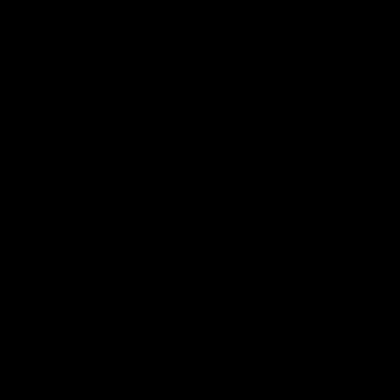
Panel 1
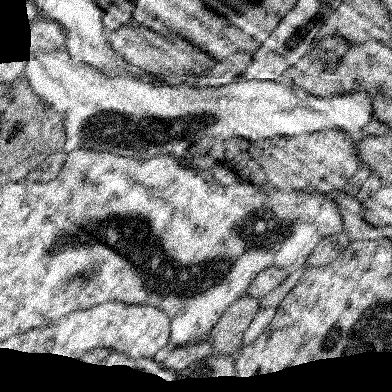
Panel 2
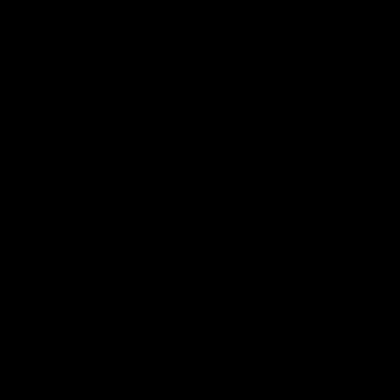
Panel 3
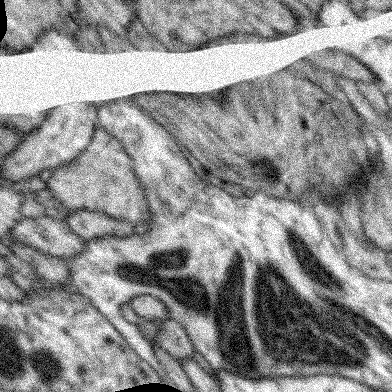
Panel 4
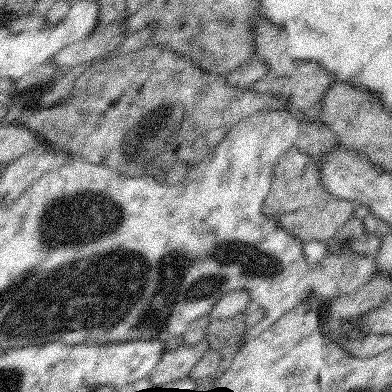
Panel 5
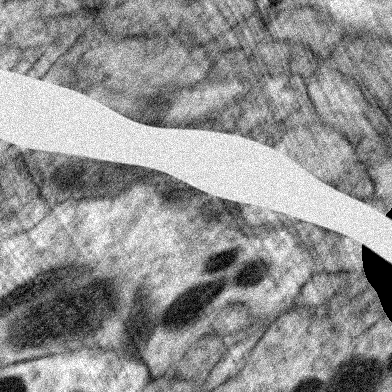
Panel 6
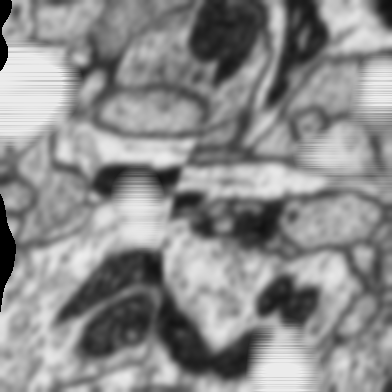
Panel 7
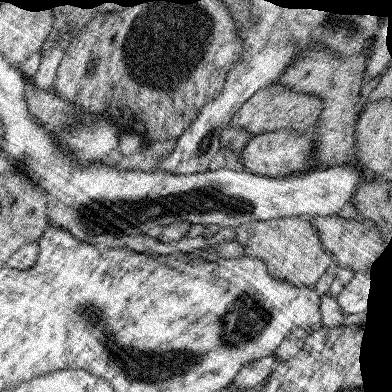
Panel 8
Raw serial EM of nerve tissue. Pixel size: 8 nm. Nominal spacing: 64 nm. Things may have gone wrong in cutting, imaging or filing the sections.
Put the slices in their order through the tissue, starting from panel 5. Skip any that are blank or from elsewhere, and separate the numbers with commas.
5, 4, 6, 7, 2, 8

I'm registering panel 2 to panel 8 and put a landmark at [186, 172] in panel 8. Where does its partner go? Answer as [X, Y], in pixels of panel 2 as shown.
[212, 84]

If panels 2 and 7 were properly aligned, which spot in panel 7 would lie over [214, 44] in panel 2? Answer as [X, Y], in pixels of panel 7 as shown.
[198, 91]

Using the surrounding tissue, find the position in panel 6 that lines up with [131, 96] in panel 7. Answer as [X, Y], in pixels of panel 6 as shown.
[111, 41]

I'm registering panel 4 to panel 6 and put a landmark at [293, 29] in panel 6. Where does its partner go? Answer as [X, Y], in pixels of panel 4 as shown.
[101, 8]

